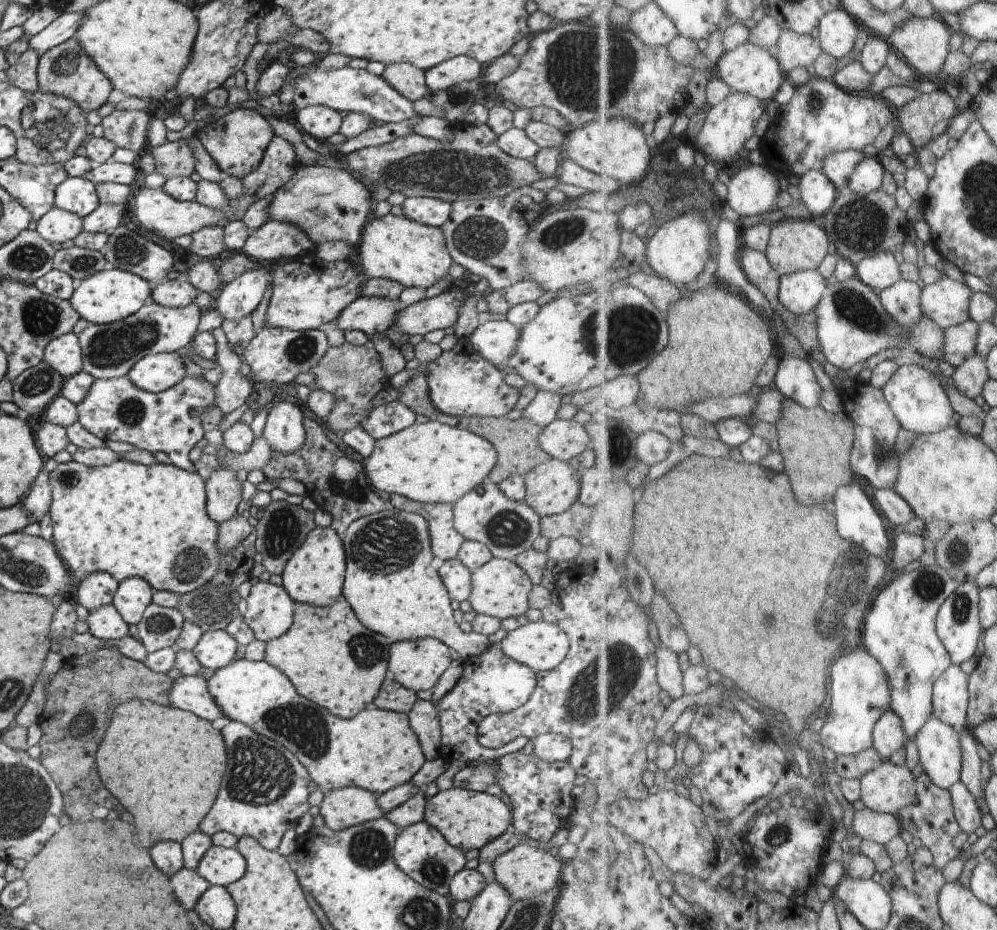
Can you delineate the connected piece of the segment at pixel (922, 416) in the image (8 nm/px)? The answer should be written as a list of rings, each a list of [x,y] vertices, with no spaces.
[[[903,365],[885,391],[905,429],[918,435],[934,434],[956,424],[954,414],[957,412],[950,400],[950,394],[946,392],[946,386],[942,386],[940,378],[930,369],[917,365]]]

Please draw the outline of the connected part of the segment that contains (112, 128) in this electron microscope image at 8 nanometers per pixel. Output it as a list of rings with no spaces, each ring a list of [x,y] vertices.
[[[114,110],[102,120],[103,137],[117,148],[140,154],[147,148],[147,131],[151,113],[136,110]]]

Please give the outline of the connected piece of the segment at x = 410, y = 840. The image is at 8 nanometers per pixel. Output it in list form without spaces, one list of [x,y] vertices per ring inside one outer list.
[[[424,819],[400,831],[394,845],[393,860],[400,870],[427,889],[436,891],[443,897],[449,896],[452,877],[466,866],[465,851],[453,847]]]

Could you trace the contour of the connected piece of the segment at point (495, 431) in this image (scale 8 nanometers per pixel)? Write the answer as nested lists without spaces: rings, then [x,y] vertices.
[[[522,416],[515,421],[503,417],[467,417],[464,418],[464,429],[468,429],[478,436],[485,438],[494,445],[497,452],[496,466],[490,471],[489,477],[492,482],[498,484],[505,478],[520,475],[524,476],[529,470],[532,470],[537,464],[548,460],[550,456],[539,447],[538,437],[544,430],[543,426],[528,420]]]

